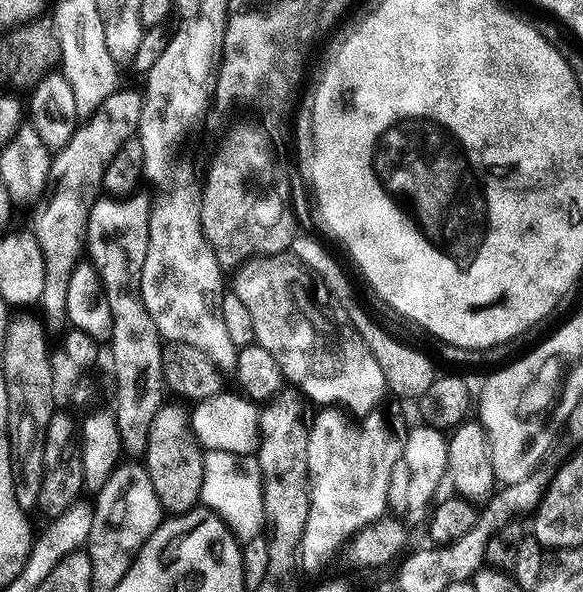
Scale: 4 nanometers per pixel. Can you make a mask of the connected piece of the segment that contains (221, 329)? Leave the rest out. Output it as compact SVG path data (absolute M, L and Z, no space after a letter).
M181 193L177 201L165 201L162 205L154 204L149 214L149 242L147 259L143 259L141 276L141 298L147 307L147 315L155 323L159 335L166 342L190 345L219 367L236 366L239 346L231 343L227 327L223 324L223 299L227 286L221 279L223 270L213 254L213 248L205 241L201 230L201 207L199 197L194 193Z

